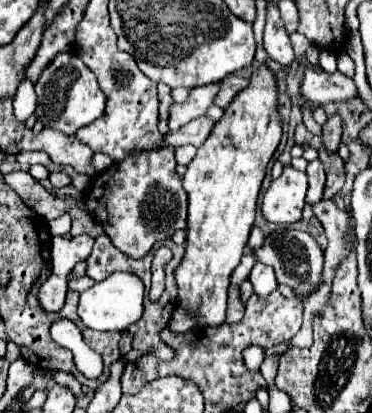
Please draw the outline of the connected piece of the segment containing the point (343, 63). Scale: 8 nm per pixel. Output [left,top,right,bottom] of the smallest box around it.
[338,53,354,77]

